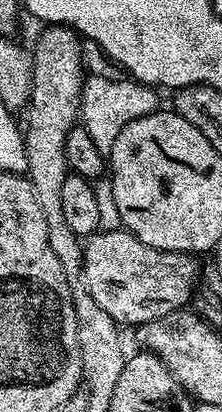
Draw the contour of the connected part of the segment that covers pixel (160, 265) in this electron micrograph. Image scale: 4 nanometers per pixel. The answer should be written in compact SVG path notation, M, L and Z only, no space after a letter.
M125 229L99 230L85 240L80 279L92 301L96 301L108 317L120 325L141 325L153 319L163 319L173 311L181 311L195 298L198 262L195 256L179 251L152 249Z

